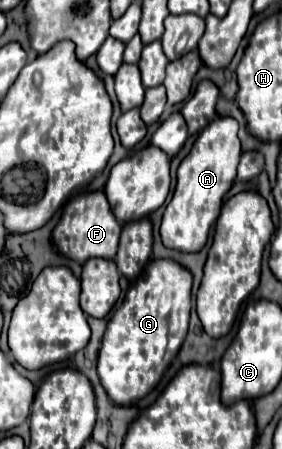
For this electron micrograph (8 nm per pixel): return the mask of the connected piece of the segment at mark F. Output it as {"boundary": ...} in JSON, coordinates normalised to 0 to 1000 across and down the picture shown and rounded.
{"boundary":[[[305,428],[305,432],[277,432],[262,441],[248,441],[248,450],[227,459],[220,468],[220,486],[206,494],[206,503],[184,517],[184,535],[199,543],[199,552],[298,588],[319,575],[404,575],[411,557],[418,557],[418,530],[426,530],[426,499],[411,494],[390,454],[376,445],[369,428]]]}

